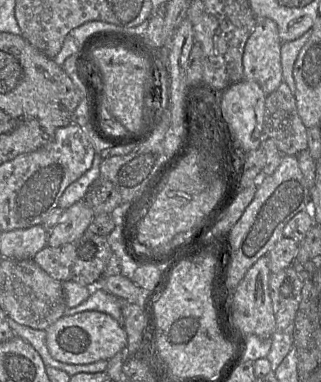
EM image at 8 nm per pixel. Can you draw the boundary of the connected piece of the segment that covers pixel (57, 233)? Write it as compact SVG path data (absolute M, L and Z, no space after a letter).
M82 201L64 210L61 220L48 233L47 245L60 247L81 236L95 216L92 209Z

